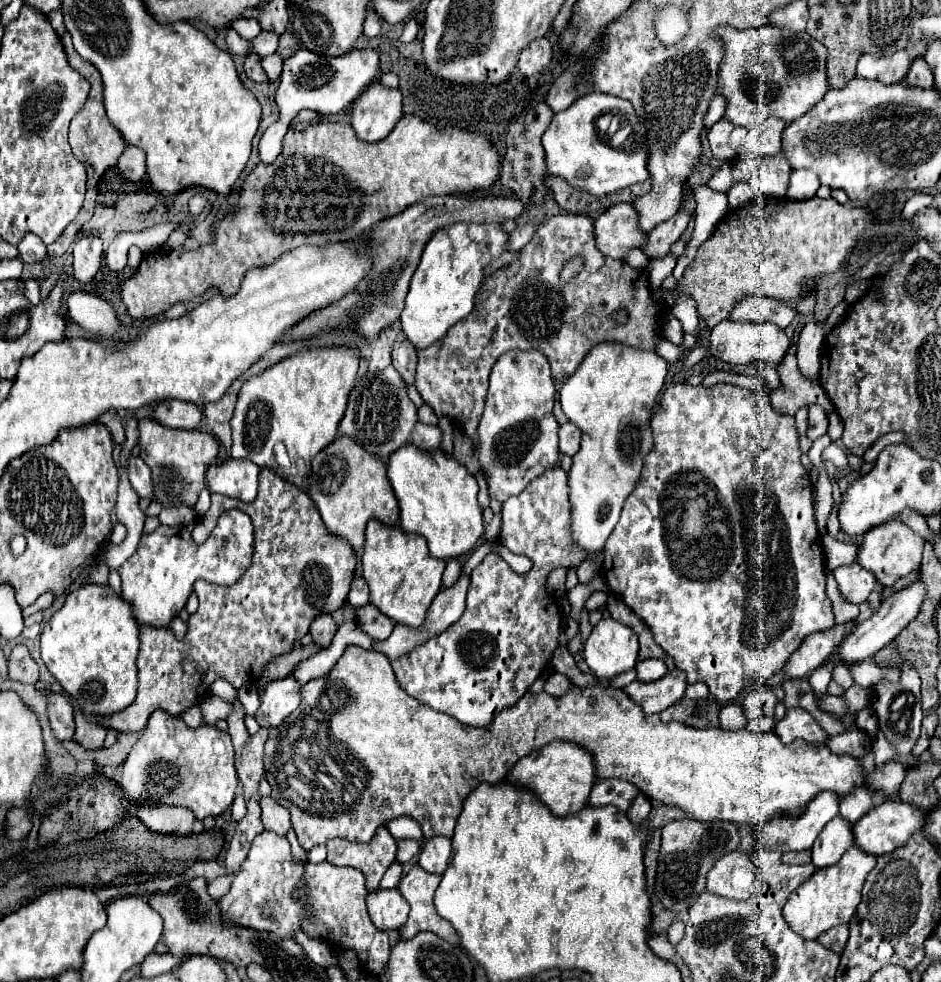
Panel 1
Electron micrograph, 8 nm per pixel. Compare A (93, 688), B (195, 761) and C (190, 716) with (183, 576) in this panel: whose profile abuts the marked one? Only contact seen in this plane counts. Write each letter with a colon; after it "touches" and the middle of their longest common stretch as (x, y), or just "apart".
A: touches (130, 608)
B: apart
C: apart

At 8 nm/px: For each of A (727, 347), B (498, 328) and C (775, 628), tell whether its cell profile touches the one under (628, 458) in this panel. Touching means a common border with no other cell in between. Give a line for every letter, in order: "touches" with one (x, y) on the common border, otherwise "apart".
A: apart
B: touches (614, 343)
C: touches (636, 480)

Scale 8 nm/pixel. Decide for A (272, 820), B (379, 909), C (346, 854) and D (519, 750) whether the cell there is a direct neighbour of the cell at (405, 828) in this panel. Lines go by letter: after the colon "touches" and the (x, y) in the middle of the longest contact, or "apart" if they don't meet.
A: apart
B: apart
C: touches (390, 833)
D: touches (413, 820)

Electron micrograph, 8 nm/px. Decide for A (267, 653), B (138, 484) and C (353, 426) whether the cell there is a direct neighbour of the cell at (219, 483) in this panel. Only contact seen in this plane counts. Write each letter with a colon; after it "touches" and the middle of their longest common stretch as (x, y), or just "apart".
A: touches (237, 498)
B: apart
C: apart

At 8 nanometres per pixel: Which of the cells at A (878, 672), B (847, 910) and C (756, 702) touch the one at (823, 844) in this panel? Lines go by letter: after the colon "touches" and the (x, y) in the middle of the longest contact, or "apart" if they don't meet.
A: apart
B: touches (838, 860)
C: apart

